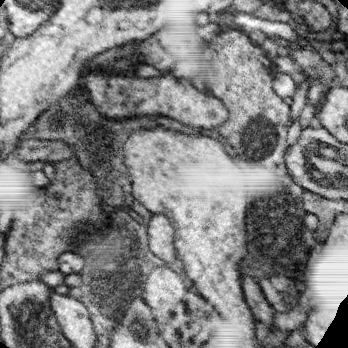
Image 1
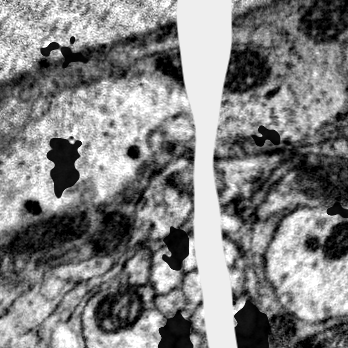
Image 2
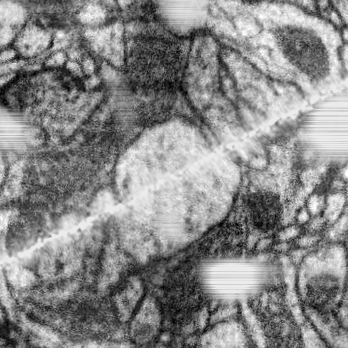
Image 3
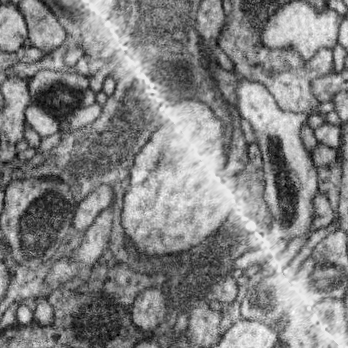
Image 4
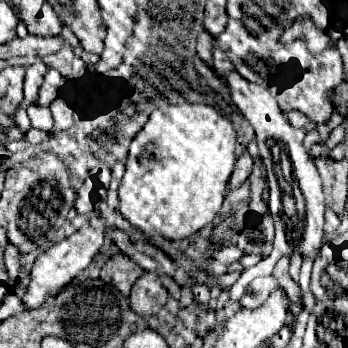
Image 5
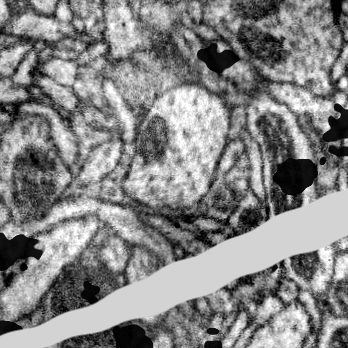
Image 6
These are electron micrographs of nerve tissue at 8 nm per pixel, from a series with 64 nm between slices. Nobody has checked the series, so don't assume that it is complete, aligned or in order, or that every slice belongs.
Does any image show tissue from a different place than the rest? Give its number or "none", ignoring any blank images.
2

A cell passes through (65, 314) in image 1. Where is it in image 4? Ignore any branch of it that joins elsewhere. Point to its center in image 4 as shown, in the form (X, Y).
(11, 123)

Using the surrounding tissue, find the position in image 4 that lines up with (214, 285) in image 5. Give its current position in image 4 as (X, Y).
(219, 292)

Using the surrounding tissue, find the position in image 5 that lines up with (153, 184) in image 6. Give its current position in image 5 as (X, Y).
(154, 200)

